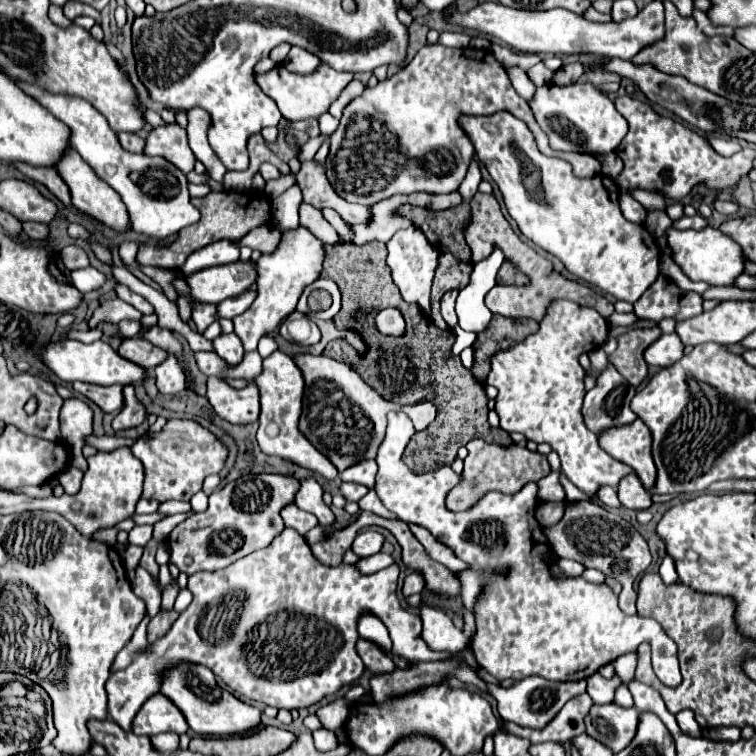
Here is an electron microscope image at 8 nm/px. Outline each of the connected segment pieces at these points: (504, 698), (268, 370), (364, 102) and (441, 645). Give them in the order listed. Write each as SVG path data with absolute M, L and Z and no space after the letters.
M528 676L524 680L514 682L510 688L500 688L494 684L485 682L487 690L498 702L498 714L502 720L514 722L518 726L530 726L530 728L542 728L546 726L560 708L574 696L580 696L586 692L586 680L546 680L542 676Z
M276 350L268 358L264 358L264 372L258 376L258 388L260 388L260 428L258 428L258 444L264 454L278 456L284 460L290 460L302 468L308 468L312 472L322 474L326 480L334 480L338 476L338 470L326 456L322 456L298 430L298 418L302 412L302 396L304 396L304 376L300 368L296 366L294 358Z
M425 45L406 68L374 88L366 88L362 96L344 108L340 126L330 136L326 178L344 200L368 208L394 194L454 192L474 158L474 148L458 126L458 116L494 114L498 110L508 110L524 120L544 154L558 154L550 148L532 108L516 94L506 70L494 60L490 50Z
M430 606L422 608L422 638L432 650L448 650L450 654L468 646L468 638L454 628L450 616Z

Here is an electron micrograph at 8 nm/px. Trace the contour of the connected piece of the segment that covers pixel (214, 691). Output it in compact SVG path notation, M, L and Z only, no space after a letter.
M180 664L180 668L172 668L164 684L160 688L164 696L168 696L184 714L188 726L200 734L200 736L234 736L234 734L244 734L262 722L262 710L250 704L240 702L234 698L230 692L222 690L214 674L206 666L192 666L192 664Z

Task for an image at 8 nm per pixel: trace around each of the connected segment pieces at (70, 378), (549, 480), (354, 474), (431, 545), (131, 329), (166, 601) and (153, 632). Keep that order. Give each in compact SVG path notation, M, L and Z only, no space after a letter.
M66 338L62 342L54 342L48 344L42 350L42 360L48 364L48 368L64 382L90 382L90 384L100 384L100 386L112 386L112 384L120 384L120 386L128 386L128 384L142 384L148 378L148 372L142 370L140 364L130 362L126 358L122 358L108 342L98 340L92 344L84 344L72 338Z
M550 472L548 476L544 476L538 482L538 486L540 486L540 500L542 502L556 502L556 500L560 502L560 500L566 498L564 496L564 488L558 482L558 472Z
M364 460L362 464L354 464L350 468L346 468L340 478L342 482L354 482L354 484L362 484L366 488L374 488L376 484L376 472L378 472L378 464L376 460Z
M410 524L410 530L412 534L418 538L418 542L424 546L424 550L428 552L428 556L440 564L444 564L446 568L450 568L452 572L458 572L458 570L466 570L466 566L454 556L454 552L444 546L442 542L438 542L430 532L424 530L424 526L416 526L416 524Z
M122 320L122 322L118 322L118 328L120 328L122 338L132 338L132 336L141 332L142 325L136 320Z
M176 578L168 584L168 586L162 586L162 604L160 604L160 610L170 610L174 606L174 600L180 592L180 586L176 582Z
M170 610L170 612L158 612L158 614L150 620L150 624L148 624L148 630L146 630L148 642L154 642L154 640L162 638L162 636L170 630L170 626L174 624L176 618L178 618L178 612L176 612L176 610Z

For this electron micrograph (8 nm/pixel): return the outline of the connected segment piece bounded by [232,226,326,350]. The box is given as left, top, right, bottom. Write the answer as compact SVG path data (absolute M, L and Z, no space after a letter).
M298 226L296 230L282 232L282 240L272 254L262 254L258 258L258 296L254 304L240 316L234 316L234 332L244 344L244 350L256 350L260 336L272 332L290 312L296 310L302 290L320 278L322 260L326 258L324 242L318 240L308 228Z

